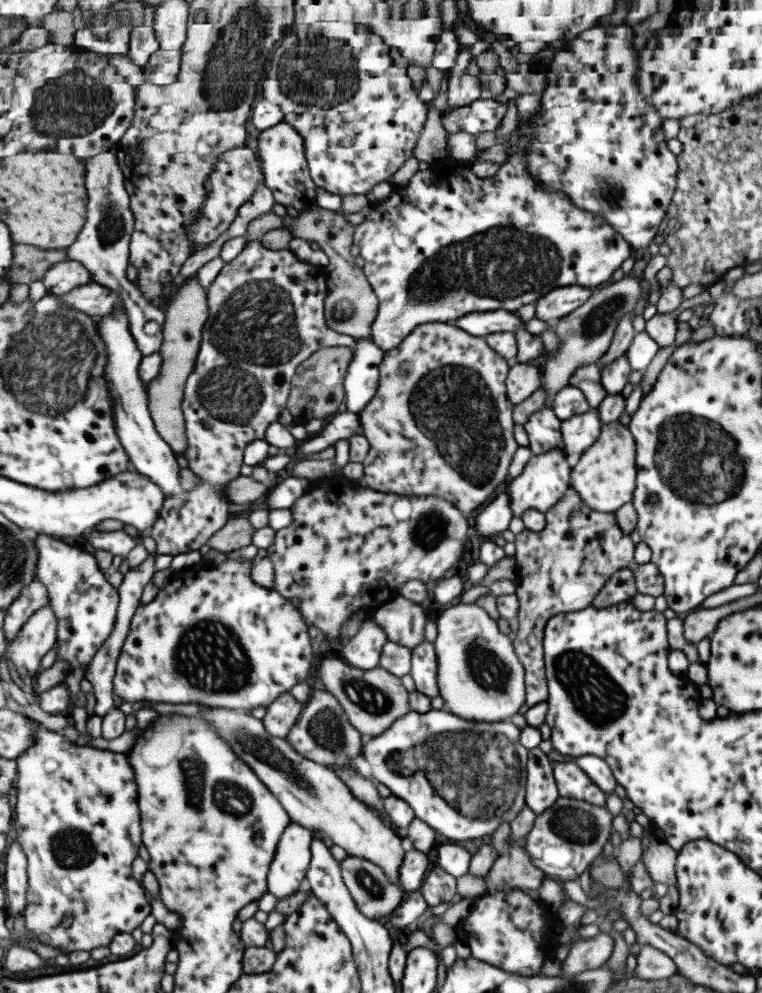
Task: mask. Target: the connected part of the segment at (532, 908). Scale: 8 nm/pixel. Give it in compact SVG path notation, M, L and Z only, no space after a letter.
M507 889L480 896L473 904L471 914L467 918L462 918L456 925L455 932L457 939L468 946L473 958L487 962L503 971L523 977L533 977L541 974L541 965L545 959L549 958L549 951L558 948L557 942L553 942L555 941L555 932L553 932L555 924L557 924L557 917L553 908L544 907L521 889Z

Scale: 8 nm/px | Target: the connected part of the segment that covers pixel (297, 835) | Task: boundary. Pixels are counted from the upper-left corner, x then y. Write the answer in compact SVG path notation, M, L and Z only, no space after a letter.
M295 822L283 833L268 877L268 890L278 900L292 896L306 884L314 839L311 829Z

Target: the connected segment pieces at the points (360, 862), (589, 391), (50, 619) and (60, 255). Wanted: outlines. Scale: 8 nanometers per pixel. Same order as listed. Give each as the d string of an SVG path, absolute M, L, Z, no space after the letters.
M348 856L342 861L342 875L362 913L375 921L394 912L403 904L408 895L390 879L382 866L365 857Z
M595 363L578 366L569 377L568 385L578 388L584 394L591 409L595 409L606 395L600 383L600 368Z
M51 605L41 607L22 626L8 646L5 658L12 661L19 676L35 678L46 654L58 644L58 622Z
M15 244L12 269L9 270L7 280L12 283L33 284L35 280L43 280L51 268L60 262L67 262L70 258L68 250L45 250L37 246Z

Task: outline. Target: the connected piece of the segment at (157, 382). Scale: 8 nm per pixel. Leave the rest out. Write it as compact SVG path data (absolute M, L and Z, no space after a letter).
M196 274L183 280L184 283L177 288L172 297L168 297L164 305L166 311L166 321L164 324L164 341L160 348L163 357L163 366L160 375L148 384L148 401L150 402L150 411L156 424L156 429L165 441L171 446L174 453L185 457L185 452L189 449L189 440L186 433L185 414L182 407L184 397L186 396L186 384L190 380L191 373L194 372L202 348L202 338L205 332L206 322L210 320L210 306L208 302L209 290L205 290L199 282Z

